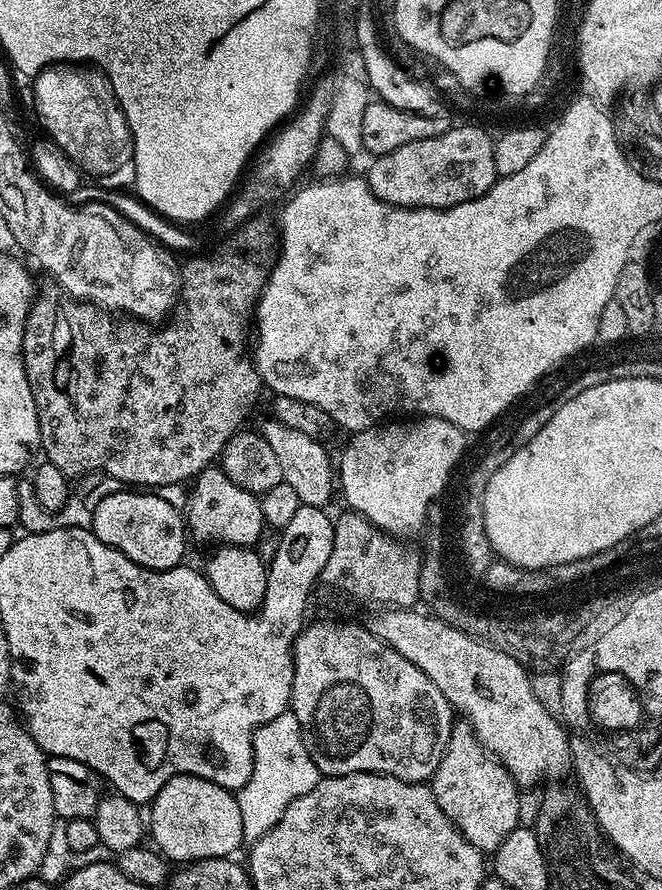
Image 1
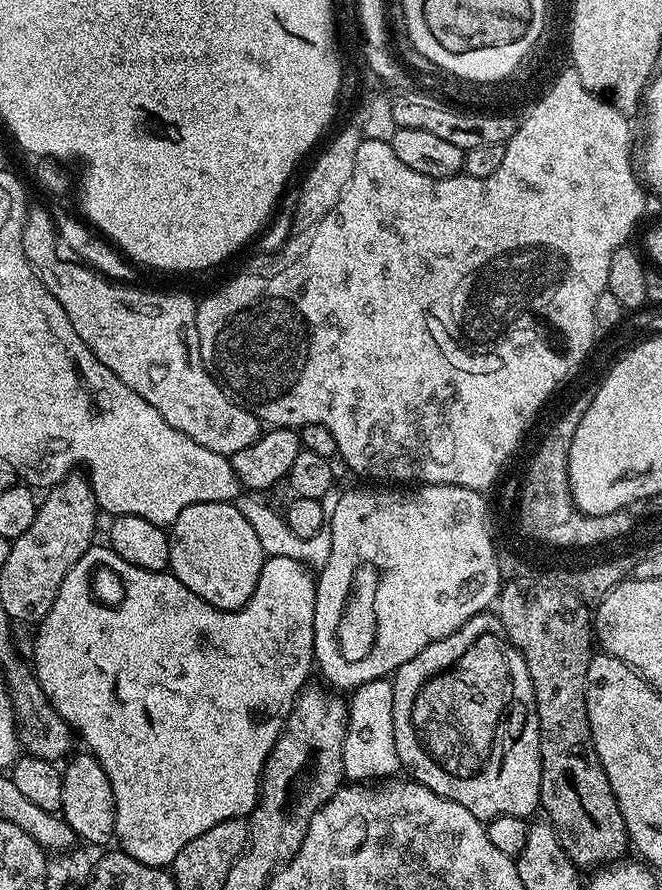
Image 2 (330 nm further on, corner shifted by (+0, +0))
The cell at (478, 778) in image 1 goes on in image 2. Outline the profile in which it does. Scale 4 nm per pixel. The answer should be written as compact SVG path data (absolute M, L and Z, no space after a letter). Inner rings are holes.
M485 610L474 618L470 618L458 630L454 630L454 634L426 646L417 656L410 658L410 662L396 669L391 681L394 690L394 746L398 746L401 769L411 779L434 790L434 794L442 794L442 798L450 798L450 802L458 802L458 806L466 806L466 810L470 810L474 818L485 822L499 816L528 818L531 817L532 811L540 808L542 758L540 757L540 727L536 713L534 686L530 682L530 670L522 654L508 641L508 635L504 632L499 616Z

